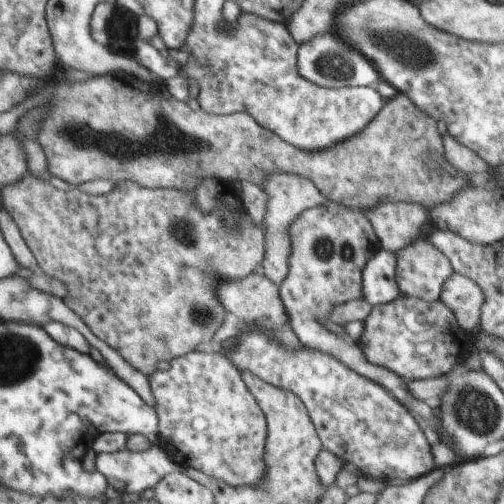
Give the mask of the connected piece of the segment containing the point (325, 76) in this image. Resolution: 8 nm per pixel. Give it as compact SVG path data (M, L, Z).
M334 30L303 42L297 54L297 67L306 80L332 88L372 87L376 86L377 80L382 78L373 63L358 49L341 39Z

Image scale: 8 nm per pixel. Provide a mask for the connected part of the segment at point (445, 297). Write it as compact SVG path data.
M453 272L445 282L440 300L457 315L461 327L473 337L480 331L480 313L484 302L482 289L470 278Z

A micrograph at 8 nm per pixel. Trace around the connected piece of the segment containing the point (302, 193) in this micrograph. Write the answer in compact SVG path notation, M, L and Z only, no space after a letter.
M279 173L278 175L267 175L265 182L260 186L267 194L269 200L267 212L263 219L266 232L266 260L262 265L262 273L276 286L286 278L289 271L289 254L291 251L291 238L289 235L290 225L306 209L326 204L329 200L321 193L319 188L308 179L300 175L290 173Z

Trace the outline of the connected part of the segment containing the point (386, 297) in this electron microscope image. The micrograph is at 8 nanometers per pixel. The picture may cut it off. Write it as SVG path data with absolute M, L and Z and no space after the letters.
M380 248L370 258L361 274L362 298L374 306L388 304L400 295L401 292L396 284L396 266L395 252Z

